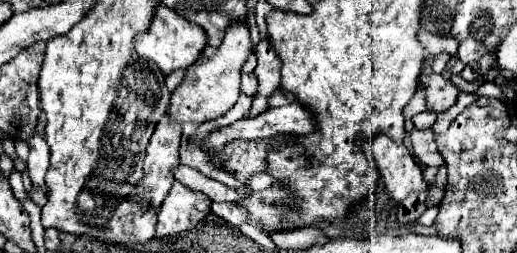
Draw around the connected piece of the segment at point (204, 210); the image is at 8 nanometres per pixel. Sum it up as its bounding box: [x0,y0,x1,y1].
[155,181,211,237]

